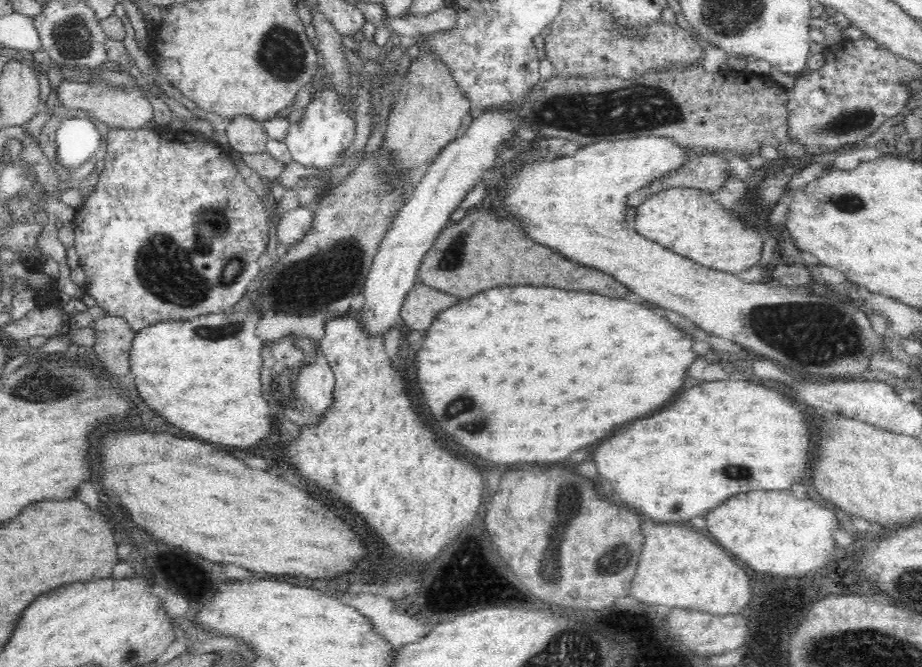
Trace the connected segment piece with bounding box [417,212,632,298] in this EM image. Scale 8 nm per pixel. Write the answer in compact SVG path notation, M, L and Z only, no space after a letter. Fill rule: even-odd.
M474 212L456 224L444 227L436 244L424 256L417 278L422 284L457 298L470 298L502 284L542 284L564 290L590 290L616 298L632 294L630 288L610 274L571 262L558 251L534 242L516 218L502 218L492 212Z

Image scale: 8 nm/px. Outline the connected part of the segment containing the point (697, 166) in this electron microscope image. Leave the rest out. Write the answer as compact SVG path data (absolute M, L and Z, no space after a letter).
M695 150L689 156L688 162L678 170L672 170L648 186L628 196L628 207L641 206L647 199L662 190L674 188L696 188L706 192L715 192L722 189L728 178L734 178L732 168L720 154L709 151Z

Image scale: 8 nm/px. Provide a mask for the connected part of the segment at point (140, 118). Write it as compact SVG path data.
M63 78L54 88L60 105L70 109L82 109L90 113L91 119L98 119L111 129L139 129L154 118L154 109L146 95L136 88L115 88L105 82L78 82Z

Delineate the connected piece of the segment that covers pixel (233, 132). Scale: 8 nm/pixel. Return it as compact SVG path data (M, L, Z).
M240 115L226 122L225 133L231 148L241 154L258 154L266 151L269 136L264 130L263 121Z

